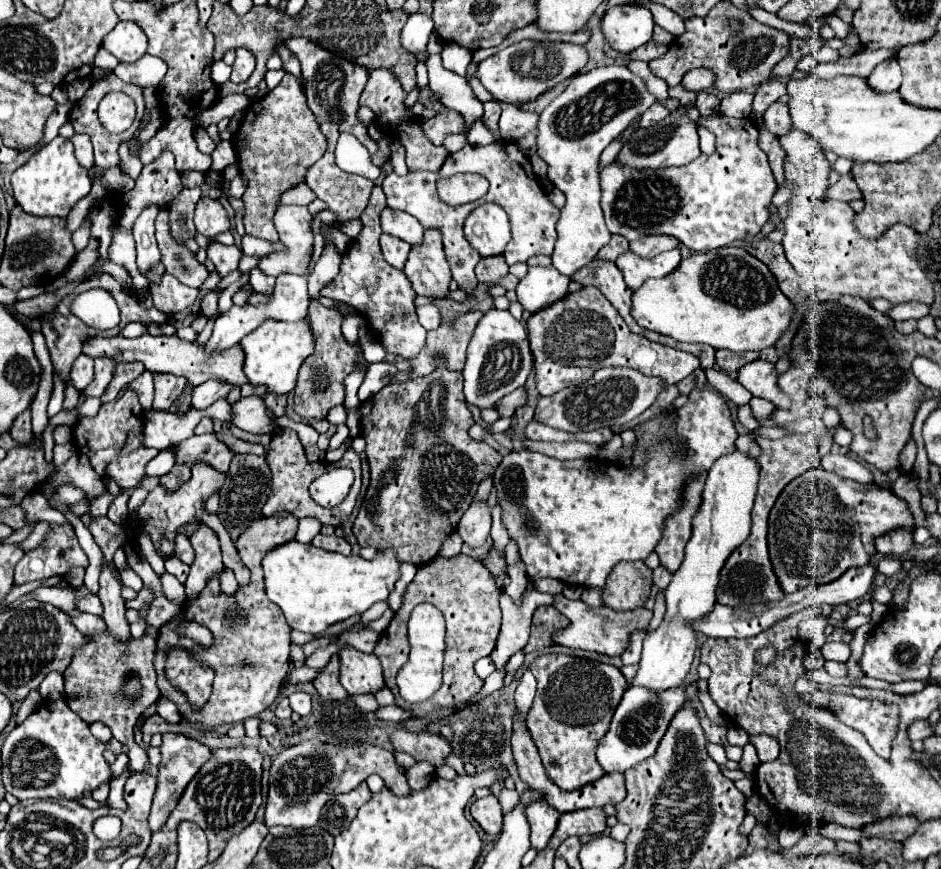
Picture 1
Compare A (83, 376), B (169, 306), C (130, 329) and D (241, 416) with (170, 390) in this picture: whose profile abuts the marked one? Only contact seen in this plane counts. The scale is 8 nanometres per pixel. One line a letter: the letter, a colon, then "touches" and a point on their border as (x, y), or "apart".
A: apart
B: apart
C: apart
D: apart

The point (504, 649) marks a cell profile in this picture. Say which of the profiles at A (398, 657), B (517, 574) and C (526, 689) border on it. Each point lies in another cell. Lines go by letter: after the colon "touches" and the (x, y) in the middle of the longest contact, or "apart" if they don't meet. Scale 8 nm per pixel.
A: touches (500, 624)
B: touches (511, 598)
C: apart

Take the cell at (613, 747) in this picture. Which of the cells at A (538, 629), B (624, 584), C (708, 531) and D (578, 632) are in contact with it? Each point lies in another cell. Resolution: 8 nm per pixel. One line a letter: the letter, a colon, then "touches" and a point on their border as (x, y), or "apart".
A: apart
B: apart
C: touches (651, 692)
D: apart

